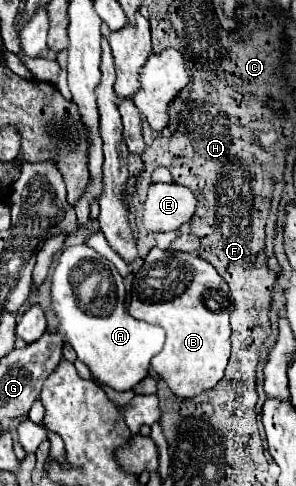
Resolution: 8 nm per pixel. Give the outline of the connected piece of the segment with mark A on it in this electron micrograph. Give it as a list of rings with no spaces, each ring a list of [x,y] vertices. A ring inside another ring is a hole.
[[[88,246],[66,248],[52,276],[50,296],[60,320],[58,330],[68,336],[68,344],[88,366],[98,386],[124,392],[148,376],[150,360],[162,350],[164,332],[128,314],[124,282],[112,262]]]

